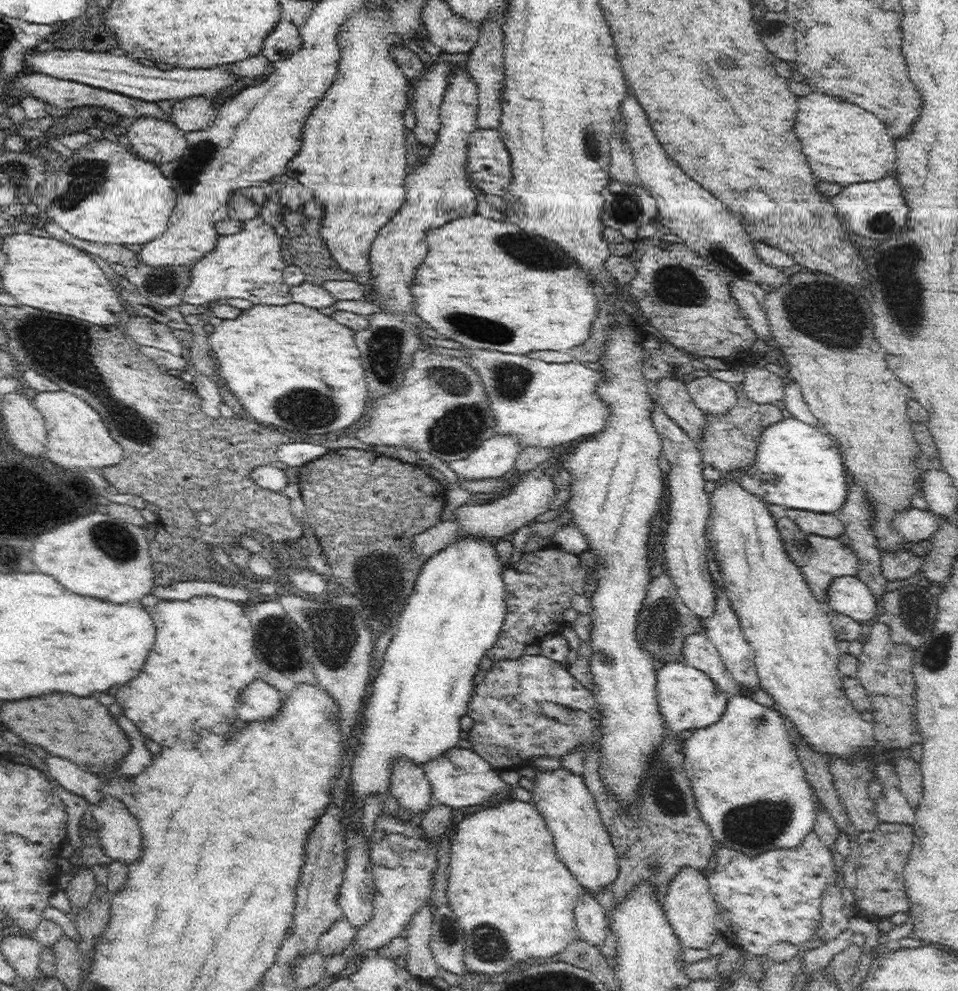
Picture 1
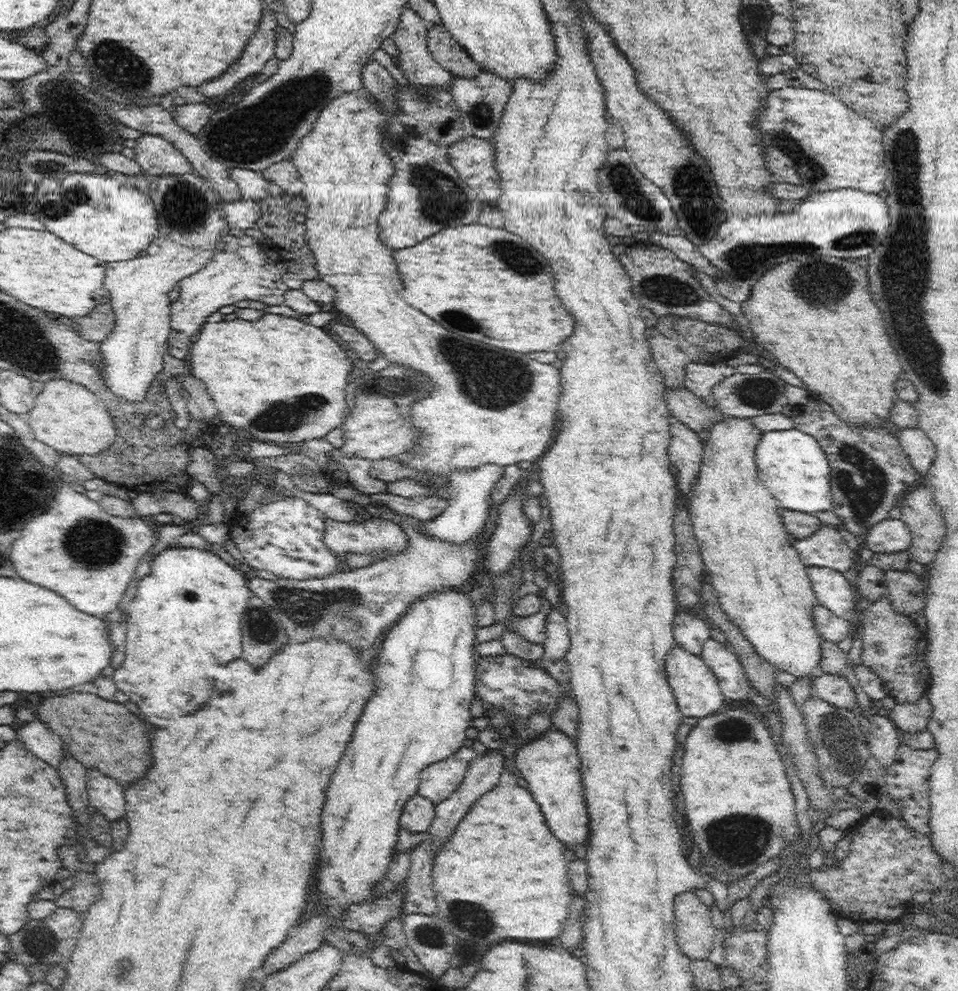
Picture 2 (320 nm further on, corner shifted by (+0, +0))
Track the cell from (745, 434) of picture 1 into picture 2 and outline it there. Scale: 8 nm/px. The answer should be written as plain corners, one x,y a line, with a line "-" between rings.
686,386
683,389
668,391
667,402
671,414
696,434
704,432
706,428
712,430
719,422
730,417
720,412
718,408
706,405

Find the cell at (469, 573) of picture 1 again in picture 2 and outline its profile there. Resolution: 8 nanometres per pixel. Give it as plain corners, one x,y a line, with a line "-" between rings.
444,586
444,588
436,588
430,590
423,596
420,596
405,611
405,614
396,622
396,624
385,634
378,644
378,662
374,666
374,676
376,676
376,692
372,692
372,696
368,698
364,712
356,724
356,730
352,734
352,740
340,760
340,766
332,778
332,784
328,788
328,800
326,800
326,810
324,810
324,850
322,850
322,858
328,858
330,866
320,866
320,896
322,900
333,906
333,913
338,912
348,904
366,902
365,898
369,895
370,887
378,879
384,880
387,874
388,865
392,859
391,853
397,842
397,835
400,826
399,818
402,812
404,802
419,792
420,773
431,764
447,759
450,755
456,754
459,748
464,747
464,740
468,740
468,728
470,728
471,708
476,700
476,666
478,655
476,646
476,636
478,636
478,616
476,616
476,604
474,600
468,596
468,592
460,590
460,586

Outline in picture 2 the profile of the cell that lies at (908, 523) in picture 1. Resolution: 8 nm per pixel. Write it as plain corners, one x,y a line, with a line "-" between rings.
888,517
870,529
867,544
875,553
894,552
908,549
911,538
910,527
904,520

